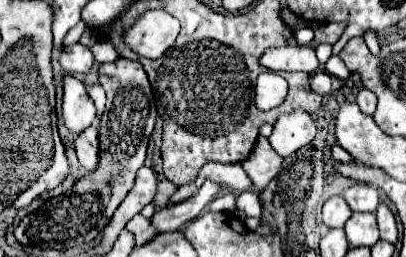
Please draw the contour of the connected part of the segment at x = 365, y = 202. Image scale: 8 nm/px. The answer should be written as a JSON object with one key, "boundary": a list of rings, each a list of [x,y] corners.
{"boundary":[[[353,184],[345,190],[345,200],[353,212],[375,212],[379,204],[379,192],[369,184]]]}

